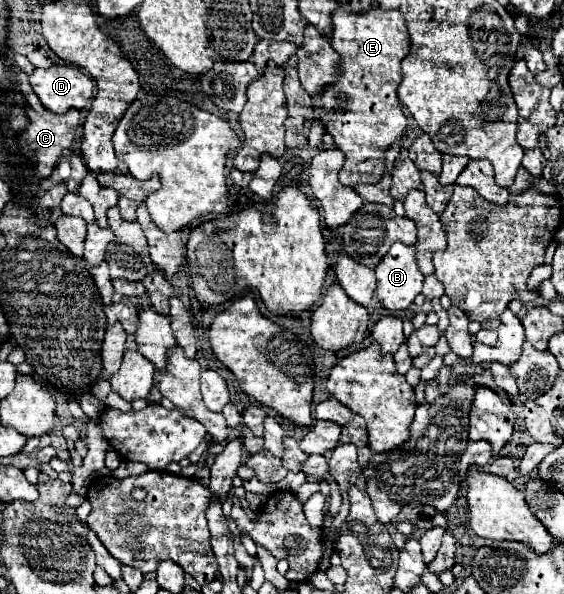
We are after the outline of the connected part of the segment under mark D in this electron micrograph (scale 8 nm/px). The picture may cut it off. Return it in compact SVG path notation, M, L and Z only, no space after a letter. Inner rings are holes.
M51 65L47 69L35 69L29 75L29 85L43 107L53 113L85 109L93 97L91 77L73 65Z

